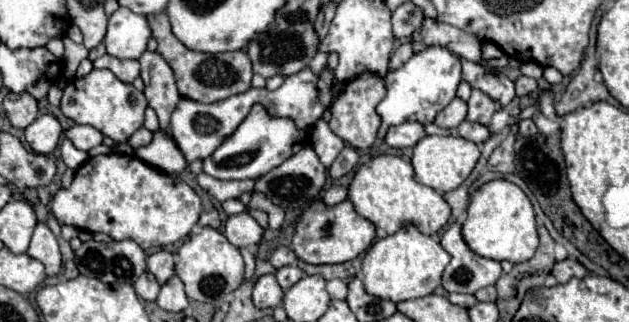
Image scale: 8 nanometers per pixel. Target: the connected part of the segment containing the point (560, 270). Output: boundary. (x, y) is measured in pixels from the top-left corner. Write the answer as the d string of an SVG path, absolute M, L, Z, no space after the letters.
M567 258L567 260L563 260L563 262L555 262L551 274L557 278L559 284L565 284L565 282L569 282L573 276L583 278L583 276L587 274L587 270L585 270L585 266L581 266L577 260Z

